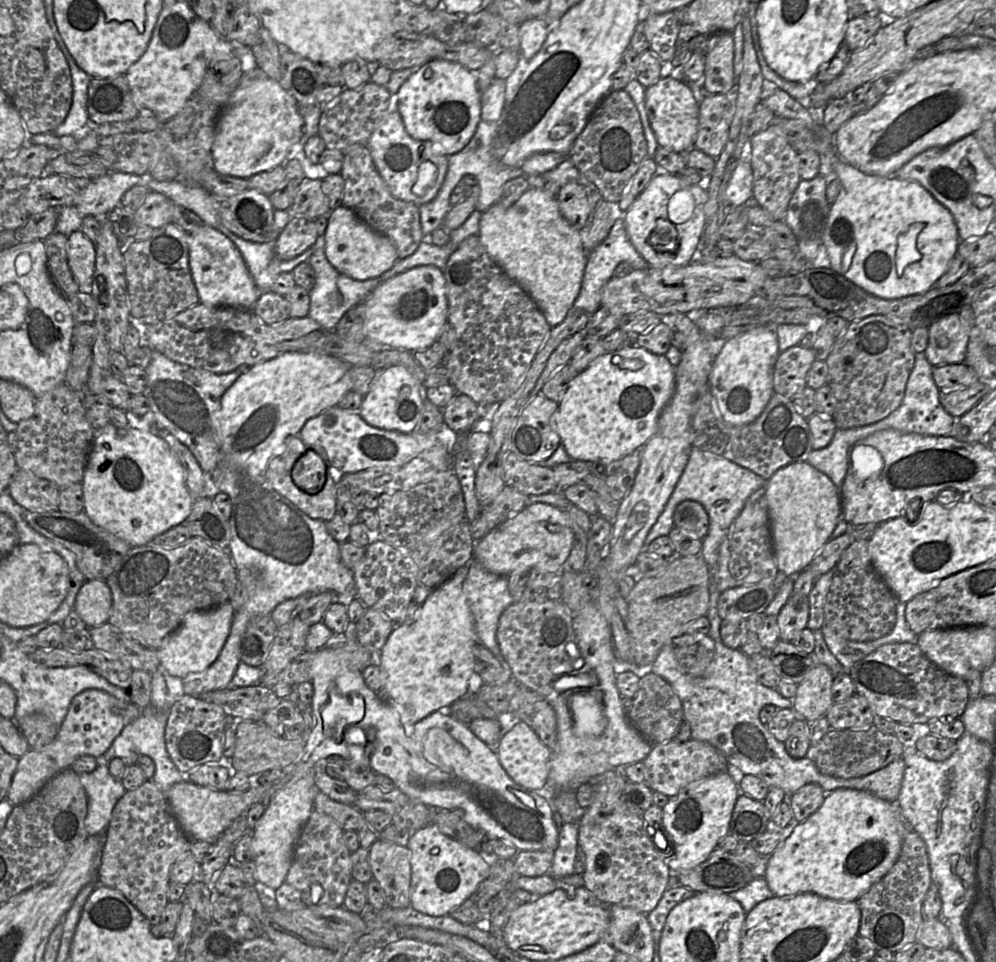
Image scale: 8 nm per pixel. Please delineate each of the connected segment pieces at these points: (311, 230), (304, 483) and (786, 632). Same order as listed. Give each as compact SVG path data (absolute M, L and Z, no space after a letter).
M291 217L276 239L276 256L281 260L290 260L313 246L317 236L314 220Z
M313 450L299 457L292 469L293 482L308 494L316 494L326 480L326 467L322 458Z
M791 594L777 615L780 640L791 642L809 619L808 596Z

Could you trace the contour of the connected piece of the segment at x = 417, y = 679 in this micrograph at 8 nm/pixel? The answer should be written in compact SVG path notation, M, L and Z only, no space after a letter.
M469 564L460 567L447 581L434 588L412 619L396 624L379 653L383 687L404 725L414 725L441 707L450 706L468 692L469 679L474 672L474 646L477 642L473 615L463 592L469 567Z

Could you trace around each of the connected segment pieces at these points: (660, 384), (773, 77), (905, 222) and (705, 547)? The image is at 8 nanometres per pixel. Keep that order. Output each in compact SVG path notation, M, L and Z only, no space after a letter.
M635 345L622 347L614 351L606 352L594 361L588 367L582 370L570 383L564 394L562 401L555 413L551 417L551 427L558 433L561 443L565 447L567 453L573 460L581 460L586 462L596 461L614 461L621 459L634 452L639 452L647 441L654 435L657 430L659 416L665 405L672 398L675 391L675 367L670 363L665 355L657 355L650 351Z
M759 41L752 42L756 52L757 61L759 63L764 79L776 84L779 89L789 94L792 98L799 101L806 101L810 97L810 95L812 95L813 92L817 89L819 84L825 84L819 83L815 78L811 78L806 82L793 82L783 79L766 63L761 52Z
M835 135L833 148L820 154L820 158L819 175L829 179L834 172L841 185L836 200L830 205L822 238L830 268L866 292L886 300L923 294L934 288L957 255L960 242L950 211L916 181L901 179L896 175L871 176L848 164L837 153Z
M692 448L687 464L673 492L644 541L644 550L647 551L652 541L659 536L666 536L670 533L674 527L673 513L676 506L684 500L693 500L704 507L709 517L709 529L702 539L700 554L710 568L715 567L718 561L719 547L735 518L740 513L748 497L765 484L766 480L764 478L747 468L712 452Z

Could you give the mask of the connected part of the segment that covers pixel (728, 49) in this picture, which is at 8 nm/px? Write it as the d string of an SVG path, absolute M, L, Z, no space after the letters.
M719 31L711 35L697 35L694 51L705 55L701 88L707 94L726 94L734 89L732 32Z

